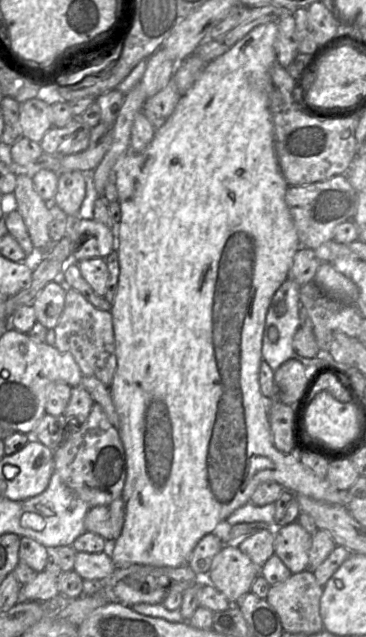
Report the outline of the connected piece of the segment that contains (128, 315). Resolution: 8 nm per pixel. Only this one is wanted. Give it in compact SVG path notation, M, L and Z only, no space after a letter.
M276 22L258 25L229 50L209 62L191 89L180 97L166 123L155 130L151 143L141 152L128 151L113 167L121 220L116 228L115 245L119 259L119 280L110 310L117 366L110 393L119 417L118 431L125 450L127 475L121 496L125 510L122 531L116 540L109 543L105 552L117 567L131 564L159 567L186 565L201 538L214 532L217 527L220 528L233 511L250 501L258 485L266 481L277 482L285 490L318 501L346 505L346 493L333 488L327 478L321 478L305 467L295 452L284 454L275 447L269 421L271 399L262 394L259 383L266 314L275 292L288 279L294 255L301 247L285 203L289 185L281 172L274 150L273 125L269 111L270 94L273 90L271 67L276 61L277 32Z

